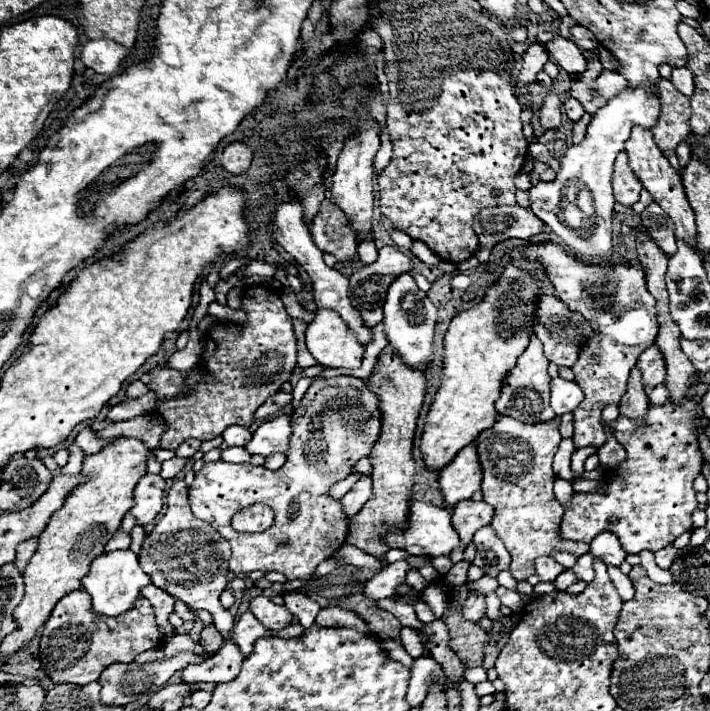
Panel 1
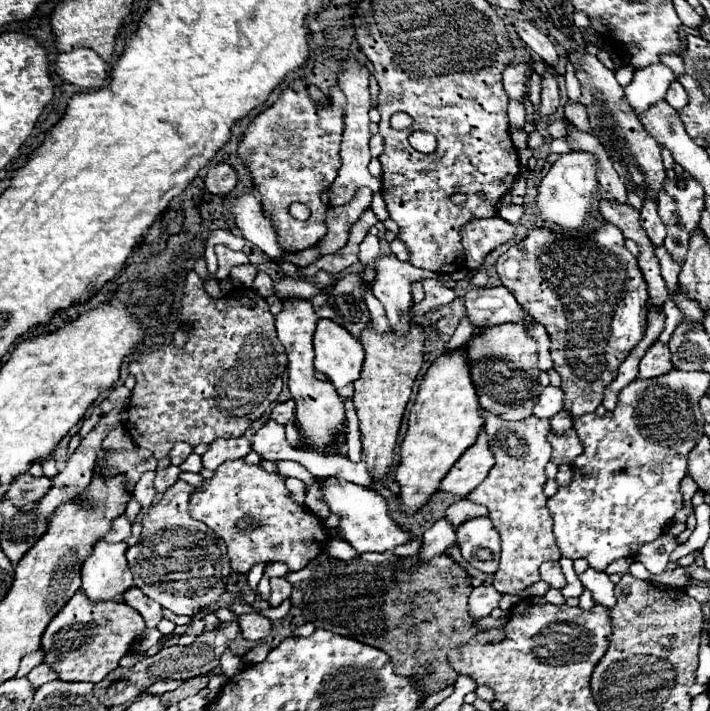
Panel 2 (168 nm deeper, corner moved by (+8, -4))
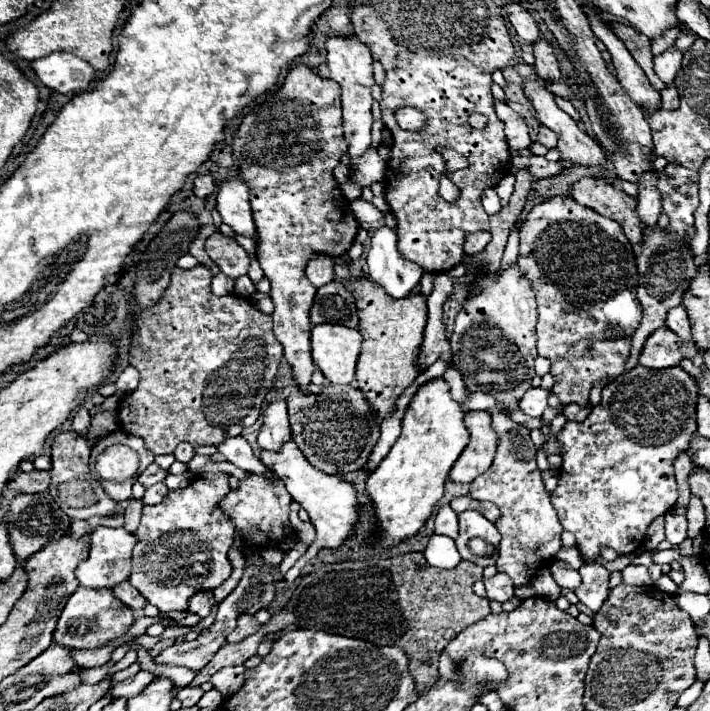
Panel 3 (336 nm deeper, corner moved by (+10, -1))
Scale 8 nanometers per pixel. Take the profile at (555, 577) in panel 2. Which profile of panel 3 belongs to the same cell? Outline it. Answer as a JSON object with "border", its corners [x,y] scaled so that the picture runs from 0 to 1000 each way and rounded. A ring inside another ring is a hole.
{"border":[[[782,788],[776,790],[773,796],[782,819],[790,824],[790,827],[804,827],[810,830],[815,821],[818,821],[818,810],[813,802],[807,802],[799,790],[790,790],[790,788]]]}

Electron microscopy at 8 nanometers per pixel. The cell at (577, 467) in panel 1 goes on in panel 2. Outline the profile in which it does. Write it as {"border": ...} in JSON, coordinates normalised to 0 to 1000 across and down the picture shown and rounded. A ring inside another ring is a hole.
{"border":[[[779,603],[773,606],[773,626],[779,632],[776,637],[776,648],[782,654],[793,654],[793,651],[804,651],[818,634],[821,629],[815,626],[815,615],[810,615],[810,606],[801,603],[793,612],[785,612]]]}

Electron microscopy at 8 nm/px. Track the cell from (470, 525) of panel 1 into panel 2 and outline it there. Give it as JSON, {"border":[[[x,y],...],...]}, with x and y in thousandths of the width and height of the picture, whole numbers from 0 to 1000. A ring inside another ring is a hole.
{"border":[[[649,702],[644,707],[638,707],[632,716],[630,716],[630,730],[646,741],[652,733],[658,730],[666,730],[666,727],[677,727],[677,724],[686,724],[686,713],[680,710],[672,710],[672,707],[663,707],[661,702]]]}

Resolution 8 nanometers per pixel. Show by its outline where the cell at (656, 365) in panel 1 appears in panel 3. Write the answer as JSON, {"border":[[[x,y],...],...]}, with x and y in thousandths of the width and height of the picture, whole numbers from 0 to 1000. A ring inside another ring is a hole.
{"border":[[[931,459],[911,475],[900,501],[900,512],[911,518],[945,518],[959,506],[962,501],[954,489],[954,473],[939,459]]]}

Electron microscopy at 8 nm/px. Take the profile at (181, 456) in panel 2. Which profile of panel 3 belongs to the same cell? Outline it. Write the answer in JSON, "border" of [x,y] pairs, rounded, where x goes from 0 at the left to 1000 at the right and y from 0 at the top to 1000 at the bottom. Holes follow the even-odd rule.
{"border":[[[255,622],[249,630],[246,630],[246,644],[252,647],[252,650],[266,650],[269,644],[272,644],[272,627],[269,624],[263,624],[263,622]]]}

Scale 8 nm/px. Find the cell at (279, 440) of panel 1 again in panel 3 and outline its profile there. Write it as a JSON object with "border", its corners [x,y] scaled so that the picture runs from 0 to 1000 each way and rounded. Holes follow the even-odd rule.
{"border":[[[385,563],[370,582],[370,599],[365,605],[365,627],[370,633],[396,633],[410,616],[404,568],[401,563]]]}

